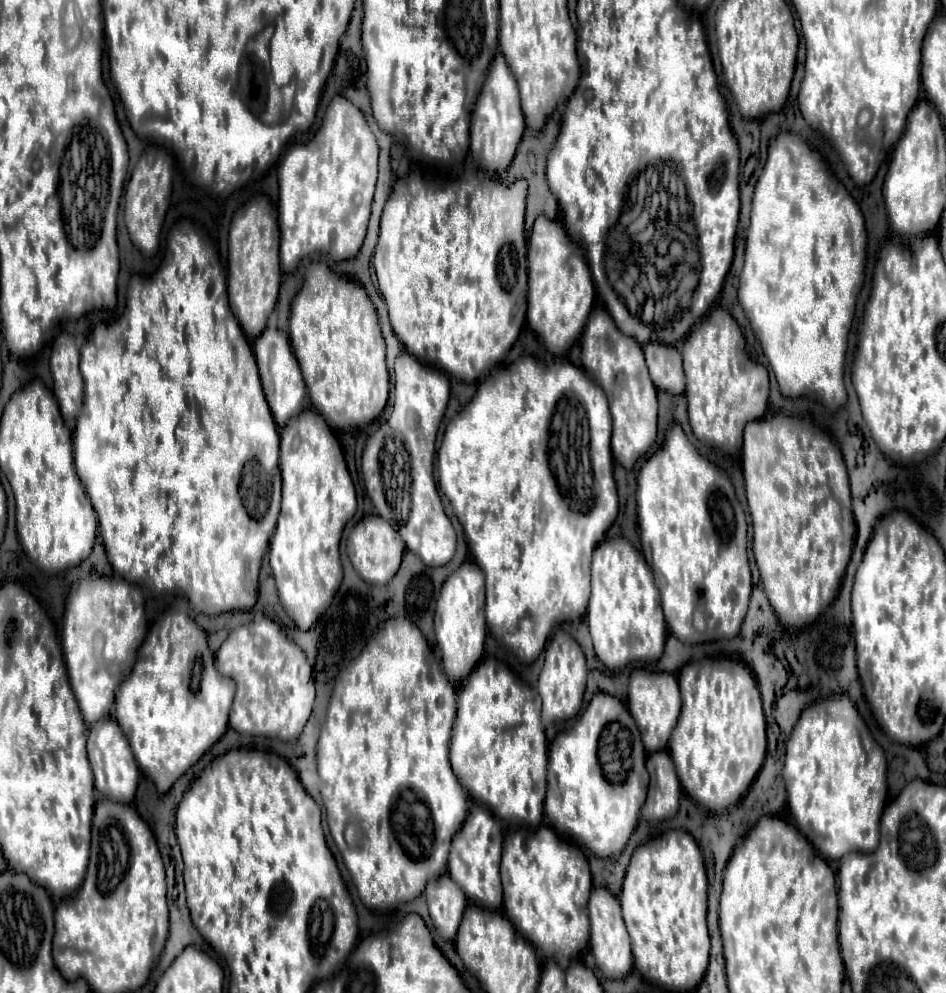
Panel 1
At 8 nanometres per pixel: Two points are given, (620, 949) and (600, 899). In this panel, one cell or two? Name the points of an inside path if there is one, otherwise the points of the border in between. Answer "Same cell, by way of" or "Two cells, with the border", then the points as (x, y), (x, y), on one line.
Same cell, by way of (617, 927)

